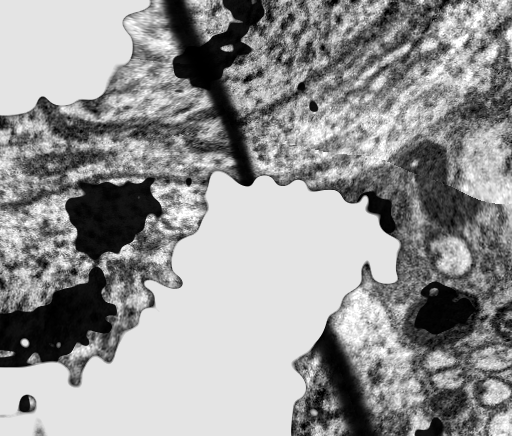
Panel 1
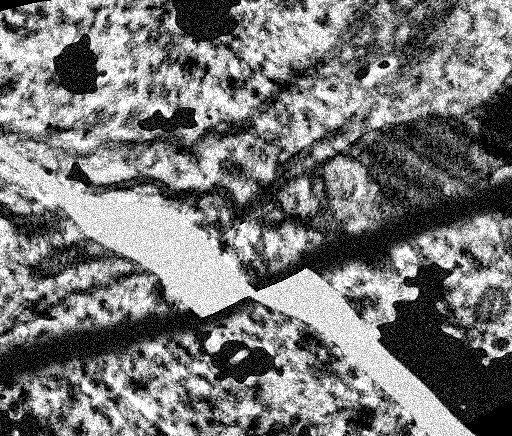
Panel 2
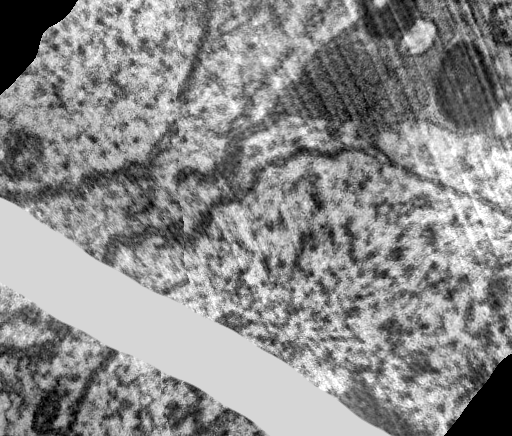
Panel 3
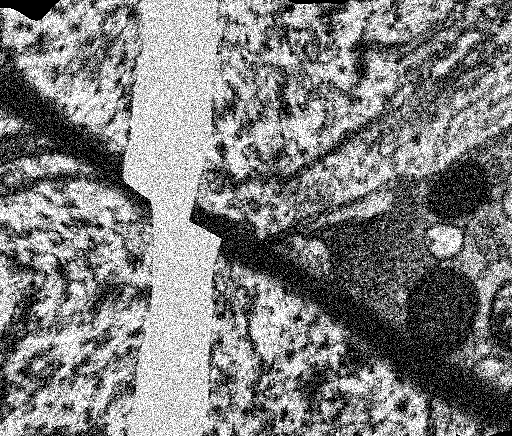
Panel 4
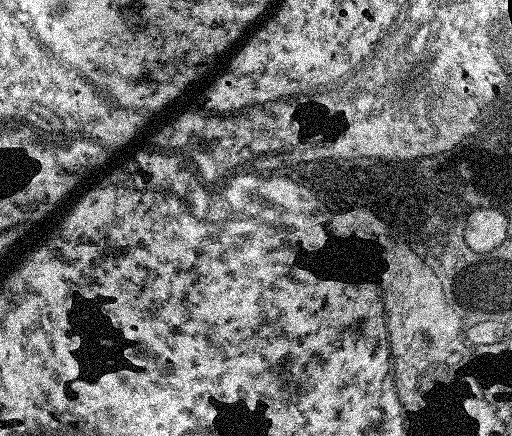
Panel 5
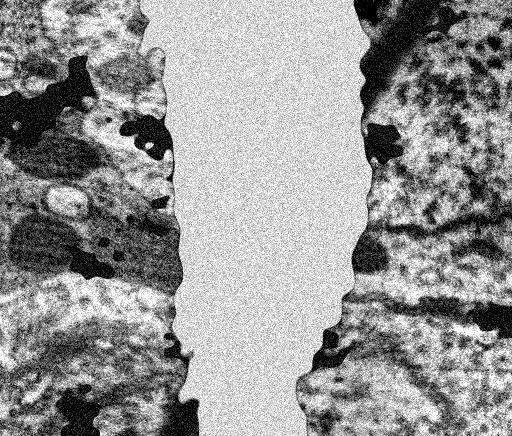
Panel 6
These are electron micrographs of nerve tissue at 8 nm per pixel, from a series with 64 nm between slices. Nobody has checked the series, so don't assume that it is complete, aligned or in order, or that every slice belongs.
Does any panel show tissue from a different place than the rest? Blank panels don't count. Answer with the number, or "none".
none

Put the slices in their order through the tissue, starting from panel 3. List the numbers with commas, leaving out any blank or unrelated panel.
3, 1, 4, 2, 5, 6

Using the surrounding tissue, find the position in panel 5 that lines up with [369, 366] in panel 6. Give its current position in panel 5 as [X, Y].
[103, 71]

